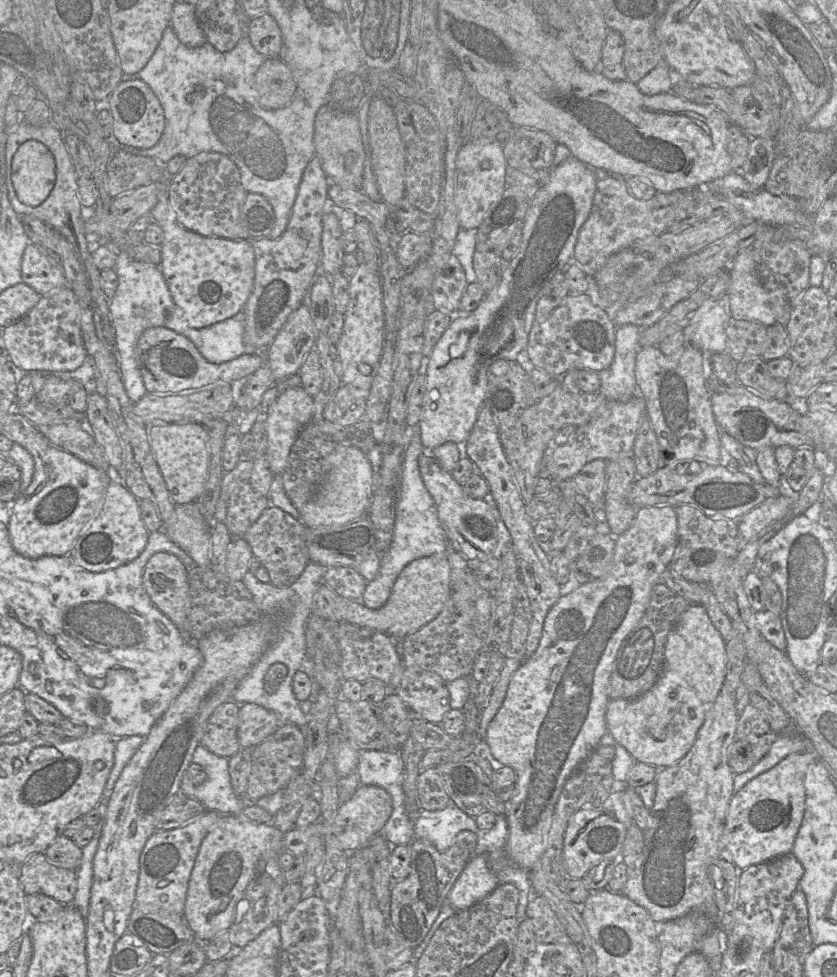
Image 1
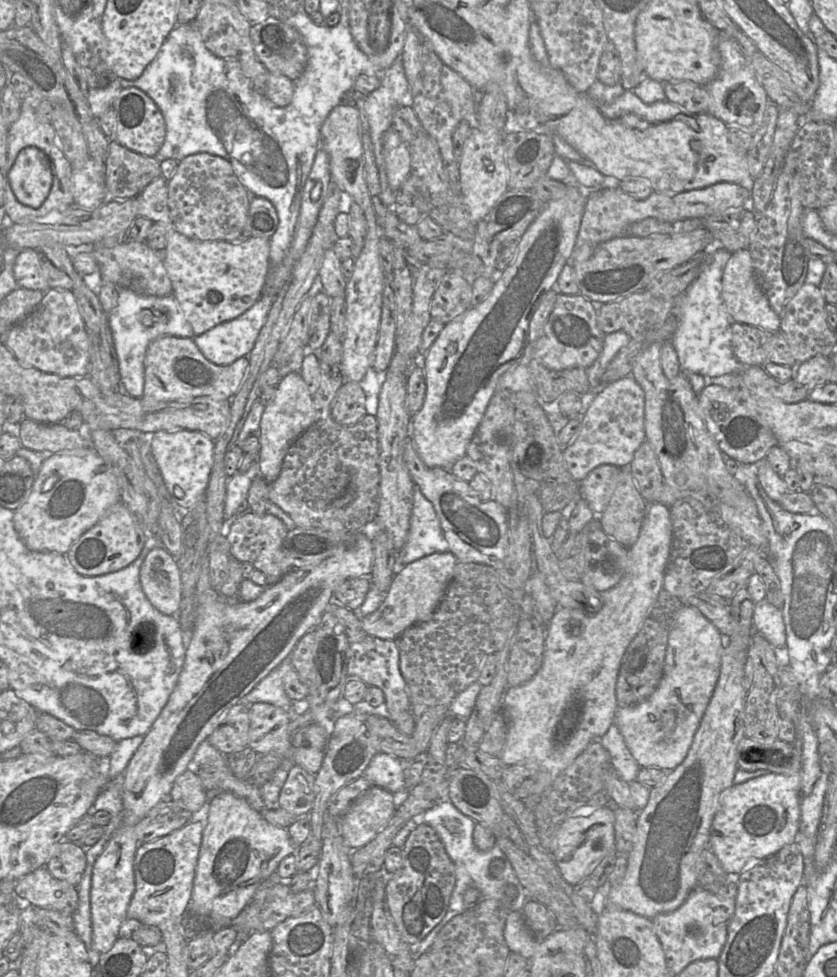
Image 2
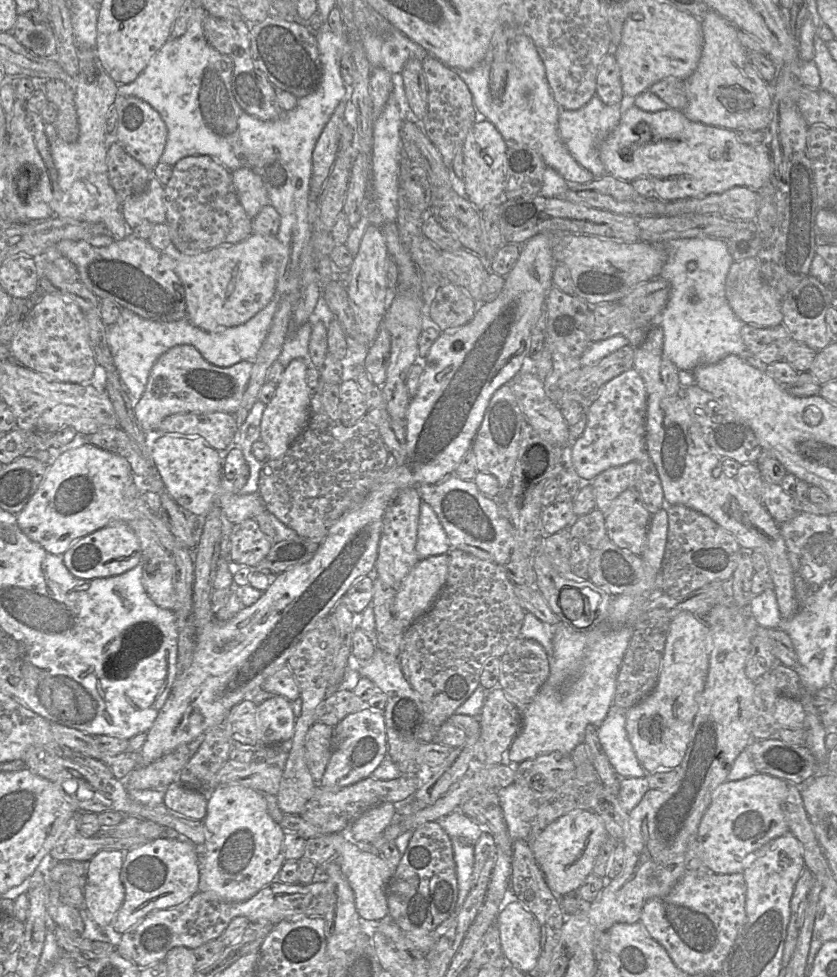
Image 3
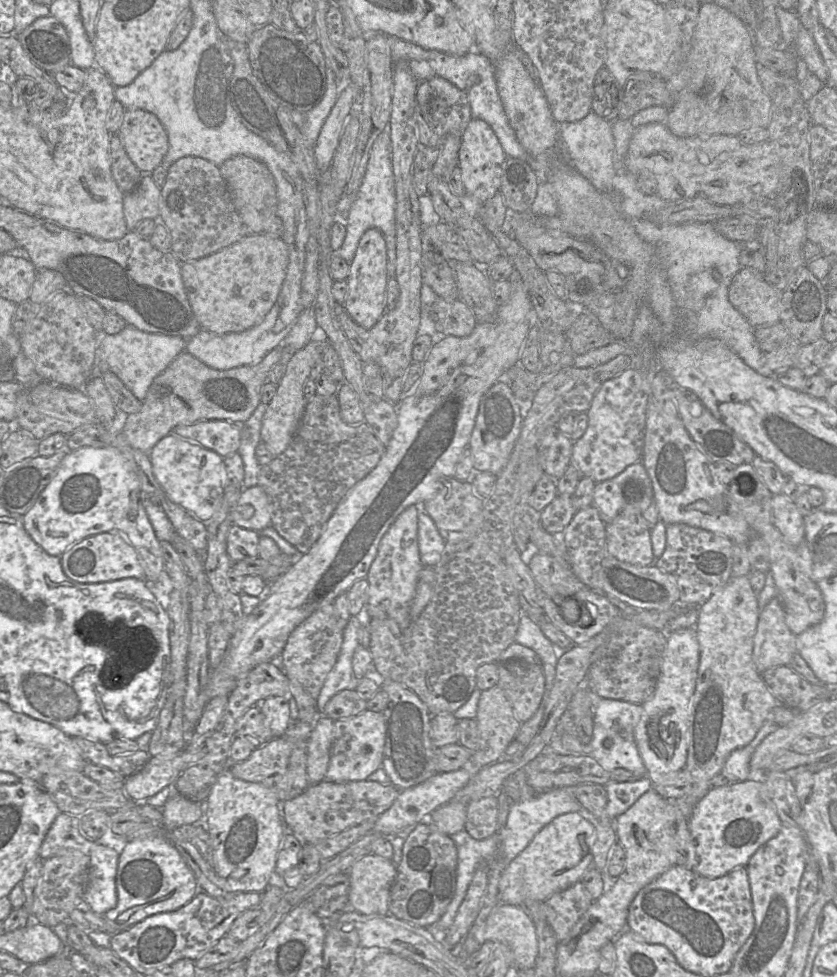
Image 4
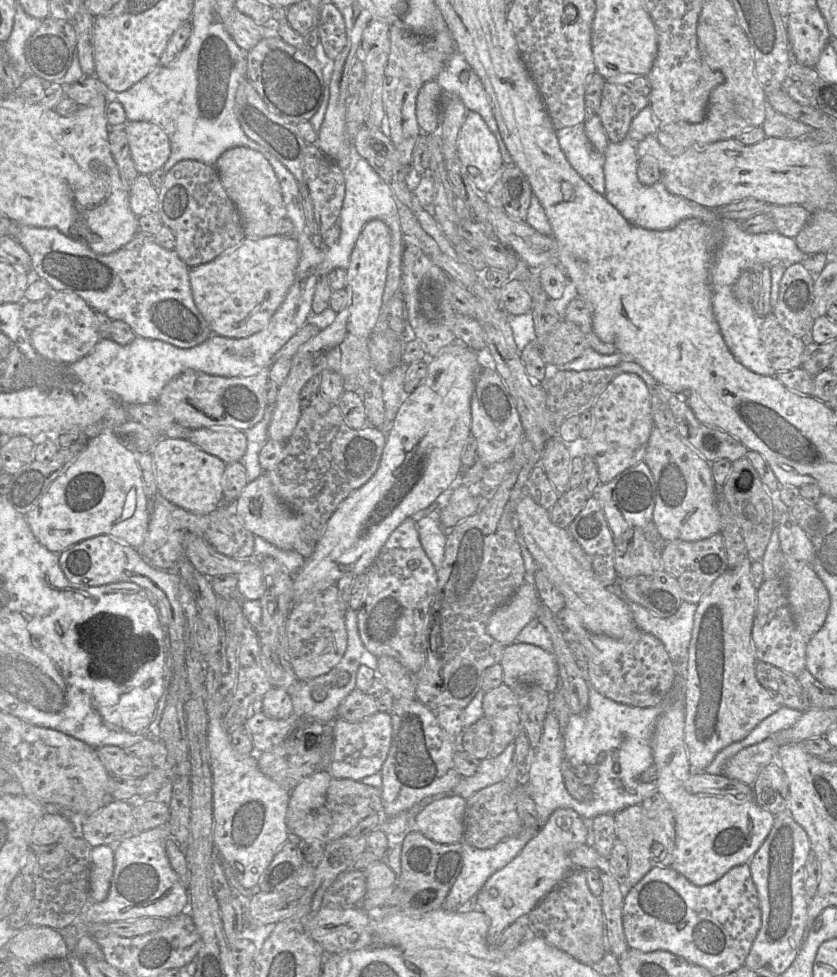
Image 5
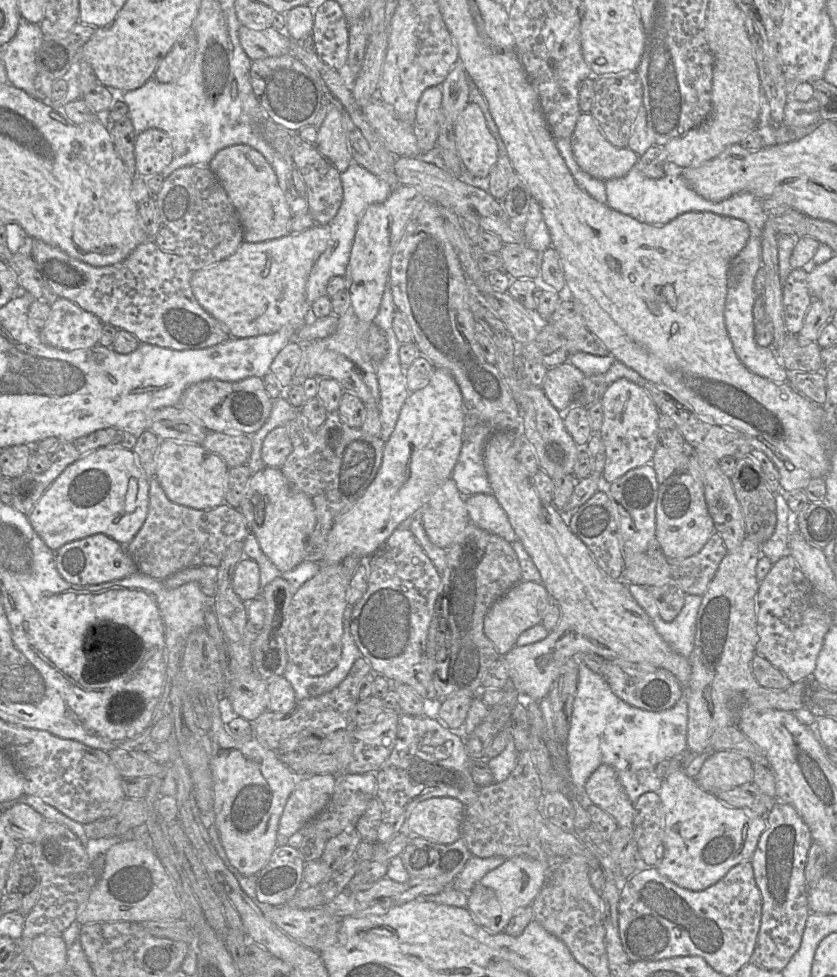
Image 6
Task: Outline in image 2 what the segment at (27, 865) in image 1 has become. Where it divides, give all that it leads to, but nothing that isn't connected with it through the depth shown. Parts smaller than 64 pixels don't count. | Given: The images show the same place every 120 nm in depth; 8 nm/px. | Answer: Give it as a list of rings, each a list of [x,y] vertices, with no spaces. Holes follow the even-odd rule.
[[[40,867],[16,881],[14,892],[21,910],[28,904],[72,915],[78,905],[77,887],[54,878],[46,867]]]

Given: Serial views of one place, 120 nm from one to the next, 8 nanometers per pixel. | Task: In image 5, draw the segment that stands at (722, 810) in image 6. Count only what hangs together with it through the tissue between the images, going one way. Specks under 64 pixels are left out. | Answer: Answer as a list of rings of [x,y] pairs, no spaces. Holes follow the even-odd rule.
[[[683,686],[683,695],[681,695],[681,693],[678,693],[673,703],[657,718],[652,741],[651,741],[651,748],[652,748],[652,755],[654,760],[653,763],[656,765],[658,770],[658,778],[656,781],[657,791],[669,803],[674,813],[675,850],[674,850],[674,860],[671,867],[678,873],[682,874],[685,878],[687,878],[692,884],[696,886],[705,886],[719,880],[726,872],[728,872],[733,867],[744,863],[748,863],[750,861],[750,859],[753,857],[753,855],[757,852],[757,850],[760,848],[760,846],[767,838],[774,823],[774,815],[769,811],[766,811],[762,809],[760,806],[758,806],[754,798],[746,802],[736,803],[723,797],[698,796],[689,793],[685,788],[685,783],[688,780],[688,778],[691,776],[691,765],[689,764],[688,761],[686,745],[684,742],[684,725],[685,725],[685,704],[684,704],[684,686]]]

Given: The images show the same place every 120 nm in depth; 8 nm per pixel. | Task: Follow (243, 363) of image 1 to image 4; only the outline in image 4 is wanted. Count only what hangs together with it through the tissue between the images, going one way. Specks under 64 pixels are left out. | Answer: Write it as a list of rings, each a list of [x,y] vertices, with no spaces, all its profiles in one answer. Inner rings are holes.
[[[276,347],[257,364],[218,370],[209,367],[189,352],[183,351],[154,378],[148,389],[146,398],[142,402],[140,411],[129,414],[125,418],[121,433],[131,447],[148,453],[160,439],[171,433],[178,425],[193,424],[200,420],[211,419],[243,423],[251,416],[257,405],[261,402],[261,388],[268,381],[270,370],[281,358],[282,350],[280,347]]]

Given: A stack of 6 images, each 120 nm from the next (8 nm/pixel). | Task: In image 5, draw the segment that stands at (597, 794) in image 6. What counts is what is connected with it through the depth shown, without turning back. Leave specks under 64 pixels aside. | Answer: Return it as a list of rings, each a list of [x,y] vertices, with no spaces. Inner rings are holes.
[[[641,804],[626,807],[614,814],[617,839],[626,847],[629,855],[627,877],[621,882],[623,897],[653,867],[648,825]]]

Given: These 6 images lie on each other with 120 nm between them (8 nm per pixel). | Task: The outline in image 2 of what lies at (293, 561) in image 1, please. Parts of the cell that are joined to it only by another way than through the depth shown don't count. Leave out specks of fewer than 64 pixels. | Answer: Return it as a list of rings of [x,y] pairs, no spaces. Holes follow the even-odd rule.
[[[246,511],[237,515],[228,525],[225,534],[230,543],[230,555],[239,562],[249,562],[267,578],[268,585],[277,583],[291,569],[282,547],[288,533],[285,524],[276,516],[266,513],[257,515]]]

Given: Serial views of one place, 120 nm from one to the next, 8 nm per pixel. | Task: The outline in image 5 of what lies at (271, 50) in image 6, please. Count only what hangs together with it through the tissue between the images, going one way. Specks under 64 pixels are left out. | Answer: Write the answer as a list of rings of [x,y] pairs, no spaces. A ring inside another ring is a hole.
[[[234,7],[227,19],[227,30],[236,44],[249,52],[262,38],[278,36],[278,24],[271,18],[265,25],[258,25]]]

